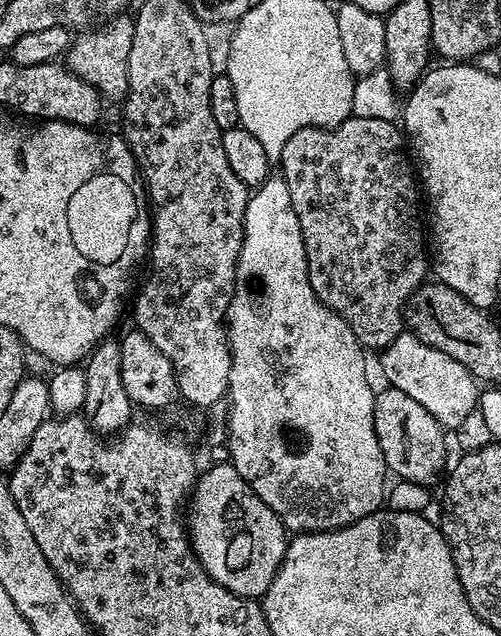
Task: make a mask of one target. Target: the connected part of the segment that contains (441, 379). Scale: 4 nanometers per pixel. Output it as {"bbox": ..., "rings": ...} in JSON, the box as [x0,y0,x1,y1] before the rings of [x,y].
{"bbox":[380,332,478,428],"rings":[[[402,332],[386,350],[380,351],[381,366],[385,369],[385,378],[390,387],[399,392],[407,392],[411,400],[423,404],[431,416],[442,428],[458,428],[473,410],[478,409],[478,379],[459,360],[447,356],[447,352],[439,352],[439,348],[431,348],[431,344],[423,344],[412,332]]]}

